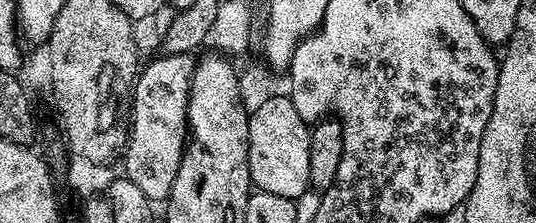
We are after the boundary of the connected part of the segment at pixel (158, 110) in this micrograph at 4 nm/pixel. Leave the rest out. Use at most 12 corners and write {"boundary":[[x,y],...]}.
{"boundary":[[195,58],[141,66],[125,176],[169,198],[188,140]]}

